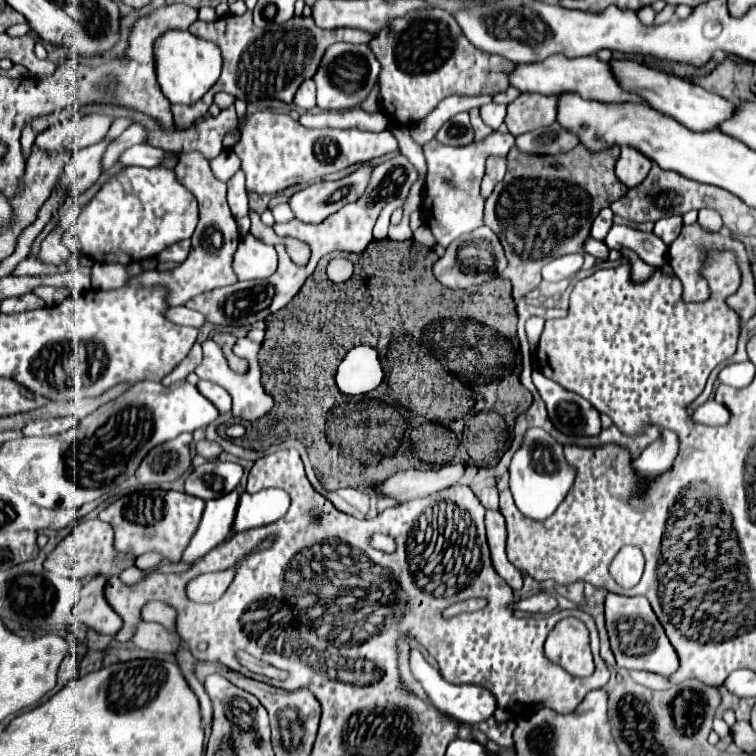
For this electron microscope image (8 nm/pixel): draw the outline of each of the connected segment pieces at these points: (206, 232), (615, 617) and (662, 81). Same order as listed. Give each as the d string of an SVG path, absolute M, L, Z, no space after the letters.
M182 152L180 160L174 168L174 174L176 174L176 180L188 192L194 194L194 198L198 200L198 208L200 208L200 222L192 234L190 254L176 268L170 268L164 272L148 270L126 282L126 286L146 286L146 288L150 288L150 286L164 288L166 286L166 302L170 302L170 306L184 304L190 298L194 298L202 292L214 290L218 286L234 284L238 280L238 276L232 270L232 258L234 258L234 252L240 242L236 220L230 214L230 208L226 202L226 184L214 178L208 160L200 152Z
M608 594L606 596L606 628L610 634L612 652L620 668L648 670L662 676L670 676L678 670L680 666L678 654L674 646L670 644L656 614L652 612L650 602L644 596L628 598L628 596L618 596L618 594Z
M610 60L608 64L610 64L610 70L622 90L628 90L630 94L638 94L644 102L648 102L648 106L652 106L654 110L658 110L666 116L672 116L674 120L678 120L680 124L684 124L686 128L690 128L694 132L716 128L718 122L730 118L730 114L736 108L732 102L724 100L718 94L706 92L704 88L692 84L690 80L682 80L678 76L648 68L634 60Z

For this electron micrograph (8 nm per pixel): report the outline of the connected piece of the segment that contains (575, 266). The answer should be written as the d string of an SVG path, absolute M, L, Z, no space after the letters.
M568 254L568 256L556 258L554 262L550 262L542 268L542 278L548 282L558 282L558 280L570 278L582 268L582 264L584 264L582 254Z

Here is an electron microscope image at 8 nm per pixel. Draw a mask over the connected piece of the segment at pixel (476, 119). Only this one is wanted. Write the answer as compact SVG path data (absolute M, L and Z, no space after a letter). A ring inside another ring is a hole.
M470 110L470 120L472 120L472 128L474 128L474 142L484 140L493 131L490 130L490 126L484 126L478 110Z

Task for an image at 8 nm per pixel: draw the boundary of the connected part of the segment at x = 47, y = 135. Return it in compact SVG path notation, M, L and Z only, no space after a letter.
M82 116L78 122L70 122L68 126L48 128L40 136L36 136L34 144L46 154L58 154L62 150L70 150L72 154L76 154L82 148L100 142L106 136L110 124L112 120L108 116Z

